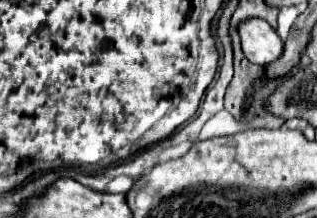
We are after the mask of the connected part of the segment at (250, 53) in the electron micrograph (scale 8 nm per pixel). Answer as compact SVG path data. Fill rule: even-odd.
M247 19L239 25L245 57L255 65L269 65L283 55L283 41L263 19Z

